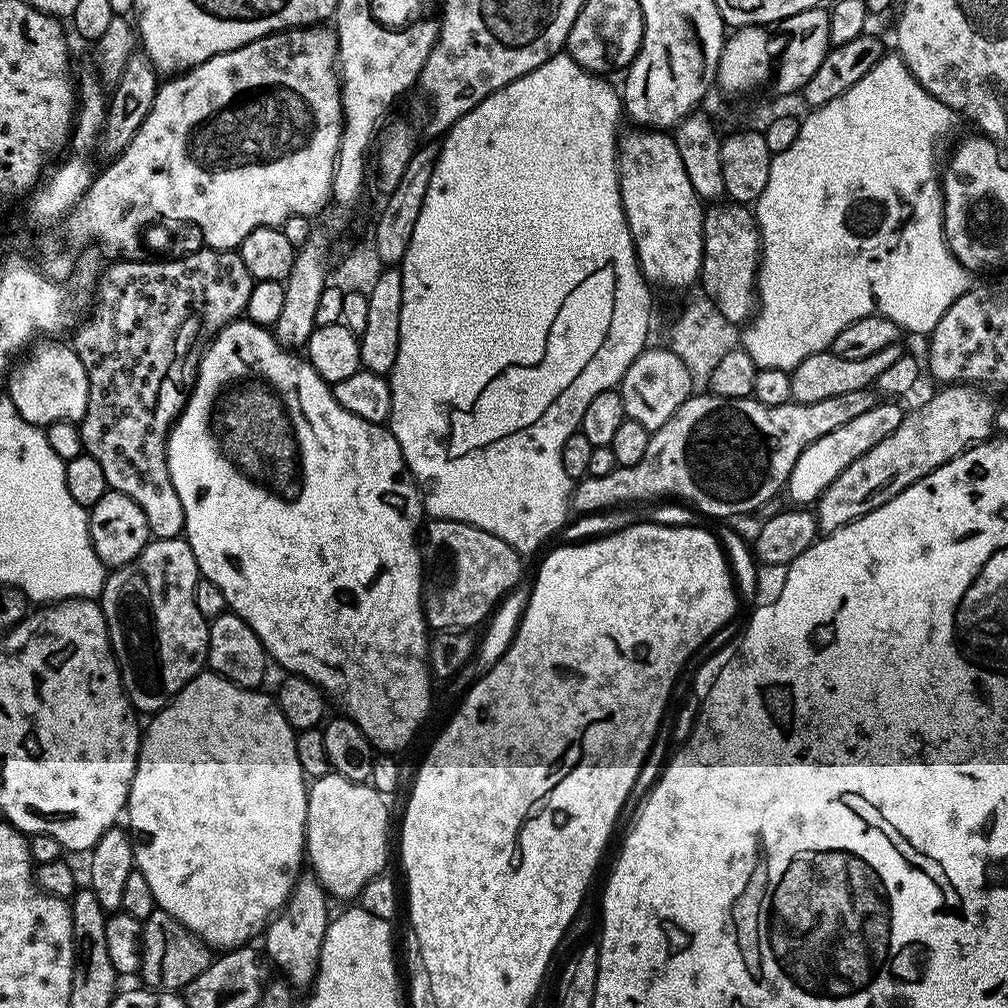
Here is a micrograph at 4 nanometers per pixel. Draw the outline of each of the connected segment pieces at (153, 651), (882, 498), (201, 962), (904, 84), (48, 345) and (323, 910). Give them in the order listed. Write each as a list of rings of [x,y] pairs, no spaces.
[[[180,536],[158,540],[149,539],[138,555],[128,564],[115,569],[105,579],[98,603],[106,618],[112,653],[120,668],[120,682],[124,693],[137,713],[155,714],[165,708],[194,677],[205,671],[208,663],[209,621],[198,614],[194,603],[194,586],[201,579],[194,550]]]
[[[967,384],[944,386],[939,390],[941,392],[934,393],[917,412],[905,414],[898,430],[882,438],[878,446],[870,446],[862,458],[854,458],[854,462],[850,462],[850,466],[830,482],[814,508],[821,533],[836,532],[851,520],[865,516],[973,444],[989,439],[997,405],[992,404],[991,398],[984,393],[987,391]]]
[[[158,907],[151,909],[148,917],[143,917],[142,931],[140,933],[140,971],[138,973],[143,987],[151,988],[157,992],[175,992],[188,987],[190,982],[206,970],[214,959],[213,949],[207,947],[204,941],[189,932],[170,913]]]
[[[885,54],[850,90],[846,90],[838,98],[826,102],[820,108],[811,109],[808,117],[800,120],[798,138],[794,138],[788,149],[775,153],[770,166],[770,178],[766,178],[766,190],[762,190],[759,200],[754,205],[754,219],[758,225],[760,236],[760,266],[756,273],[758,289],[758,311],[754,319],[743,329],[742,346],[750,354],[757,368],[787,368],[798,366],[810,354],[831,349],[834,338],[850,322],[858,322],[858,318],[867,316],[885,316],[890,318],[905,333],[924,332],[930,334],[934,326],[954,306],[958,298],[966,291],[964,276],[966,269],[958,263],[952,251],[948,249],[944,238],[944,197],[942,184],[936,180],[936,172],[932,169],[932,140],[940,140],[948,136],[956,128],[957,113],[938,98],[934,98],[921,86],[904,64],[899,54]]]
[[[56,338],[37,339],[27,349],[23,359],[11,369],[10,375],[6,380],[6,383],[8,383],[8,389],[6,389],[8,399],[14,402],[18,414],[22,414],[22,418],[26,418],[26,422],[31,424],[47,426],[65,422],[79,422],[83,420],[86,414],[86,406],[88,405],[86,366],[82,366],[76,349],[72,347],[71,343],[64,342],[64,344],[59,344],[58,341],[59,339]]]
[[[301,874],[296,877],[296,885],[292,887],[287,904],[267,925],[263,933],[264,948],[268,951],[269,958],[284,971],[281,972],[283,979],[287,980],[293,989],[307,989],[316,979],[322,942],[326,938],[326,930],[330,923],[328,903],[330,903],[329,897],[320,884],[319,878],[311,874]]]

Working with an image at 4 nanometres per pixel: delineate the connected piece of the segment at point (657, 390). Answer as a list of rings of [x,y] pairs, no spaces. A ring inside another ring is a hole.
[[[648,346],[641,350],[621,378],[618,391],[625,417],[642,422],[642,426],[646,426],[651,433],[657,432],[676,413],[678,406],[685,404],[693,395],[690,373],[685,363],[668,346]]]

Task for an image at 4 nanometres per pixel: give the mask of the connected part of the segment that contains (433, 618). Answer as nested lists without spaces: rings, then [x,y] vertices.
[[[457,520],[427,521],[422,532],[422,575],[424,578],[424,619],[432,630],[472,630],[475,624],[483,625],[493,615],[494,609],[521,583],[521,553],[502,542],[486,530],[478,530],[466,522]]]

